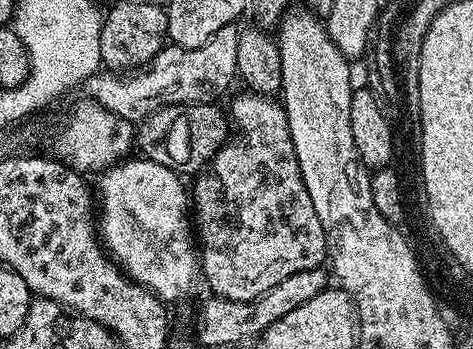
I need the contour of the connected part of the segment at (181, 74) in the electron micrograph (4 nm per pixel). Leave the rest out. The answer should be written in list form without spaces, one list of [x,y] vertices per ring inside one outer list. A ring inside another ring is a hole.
[[[224,26],[199,48],[185,50],[166,44],[144,68],[133,73],[98,72],[84,79],[83,90],[88,97],[107,108],[115,116],[139,124],[160,106],[188,106],[191,102],[213,102],[238,77],[236,53],[239,45],[238,27]]]

